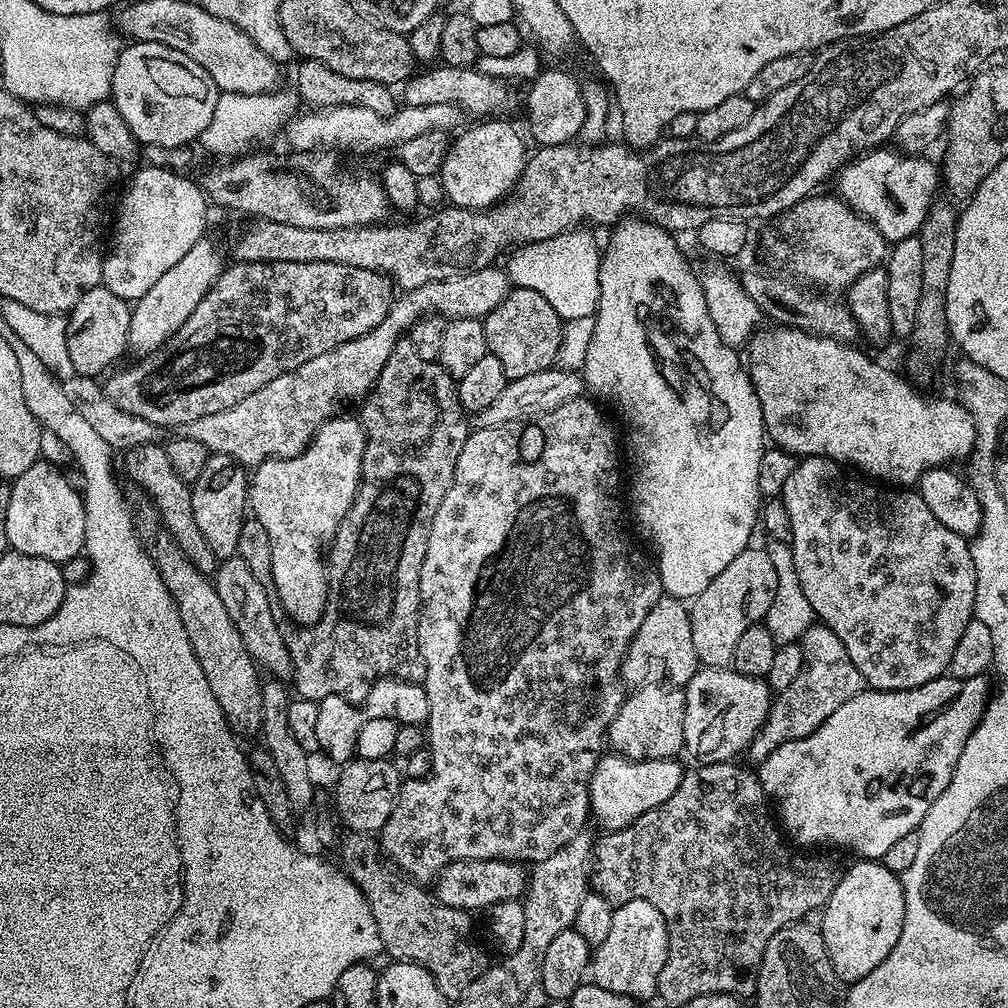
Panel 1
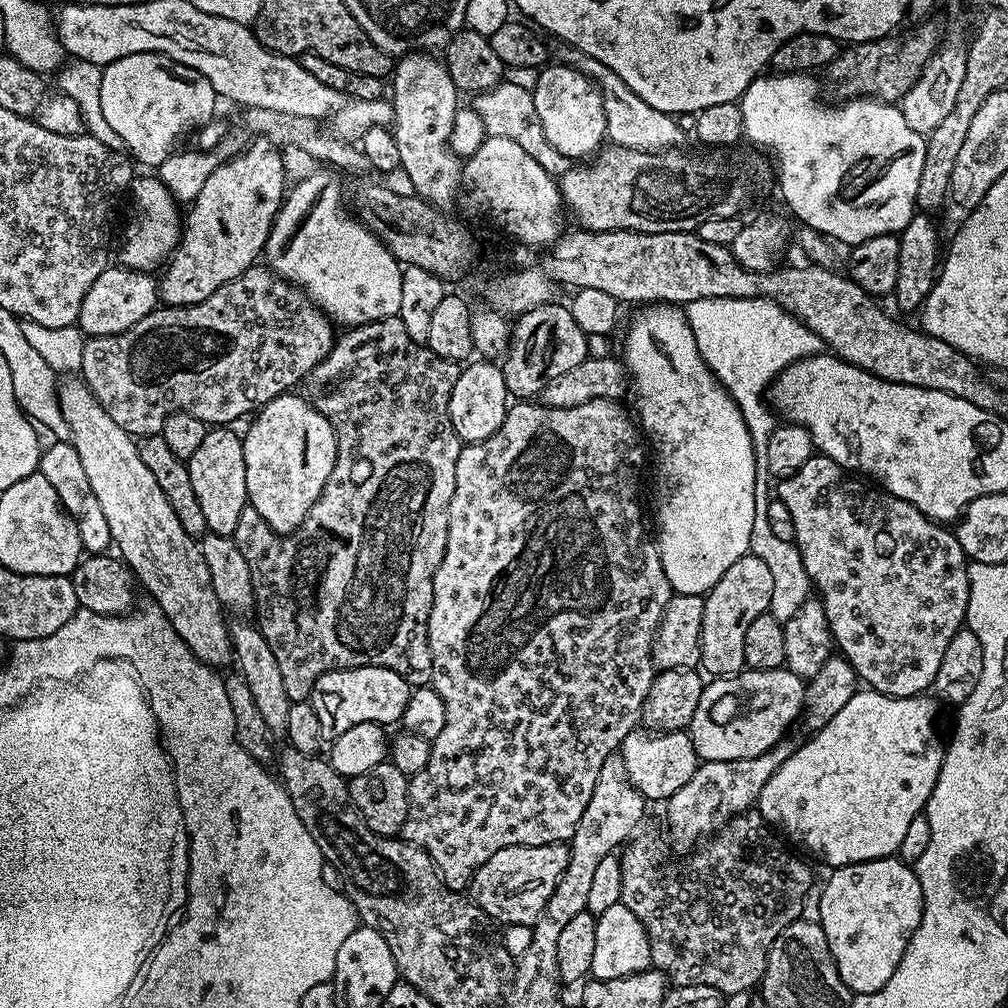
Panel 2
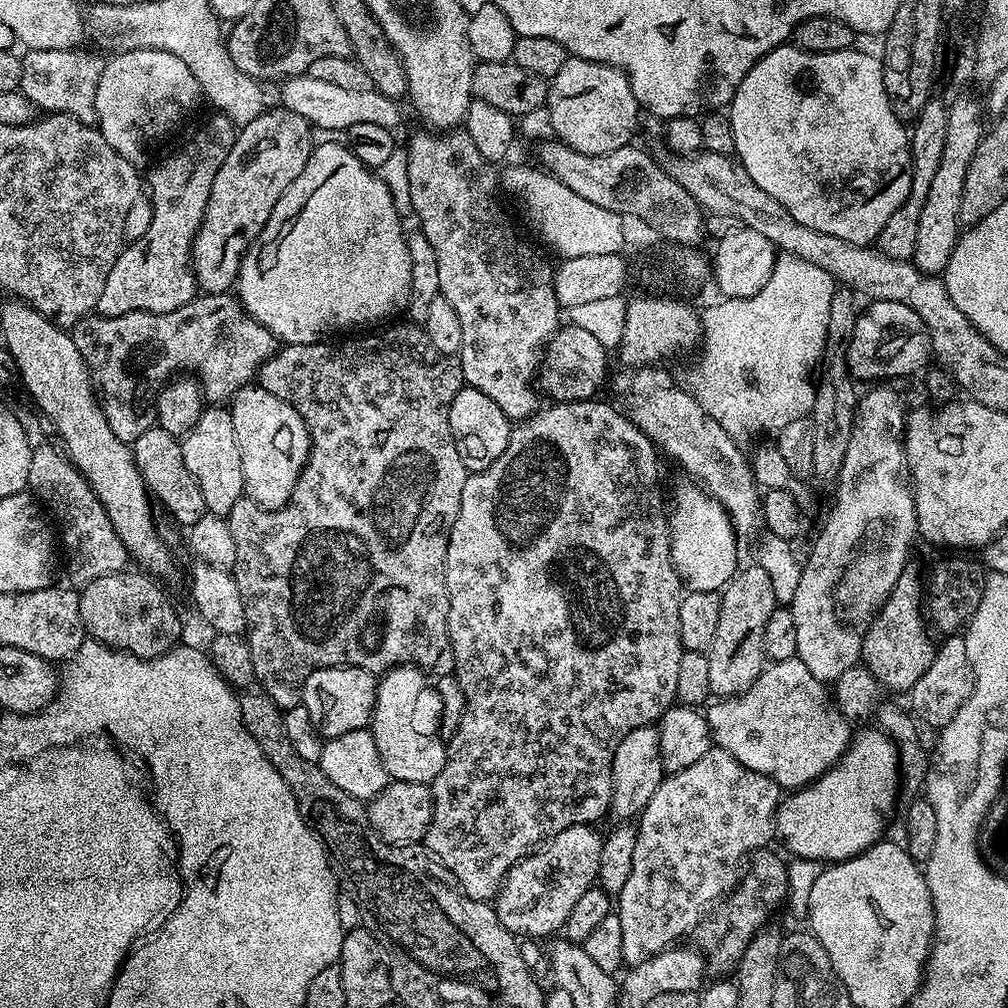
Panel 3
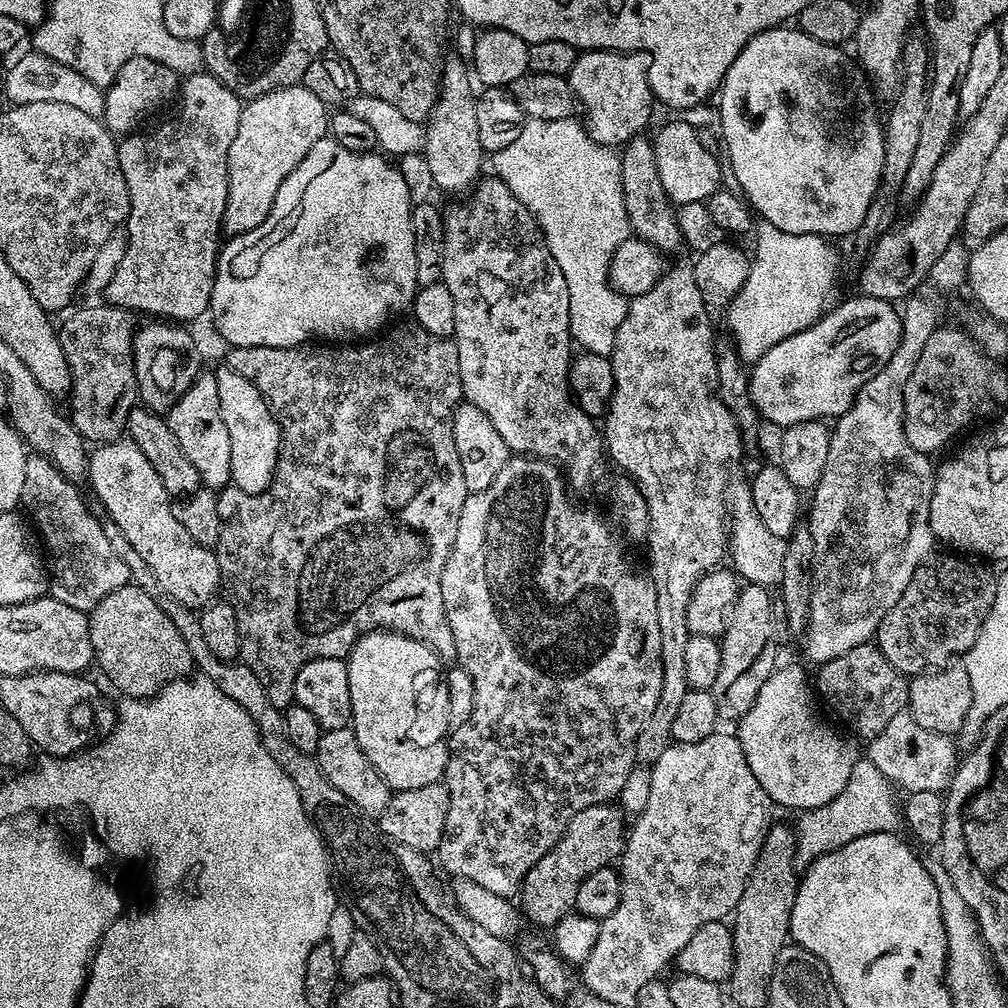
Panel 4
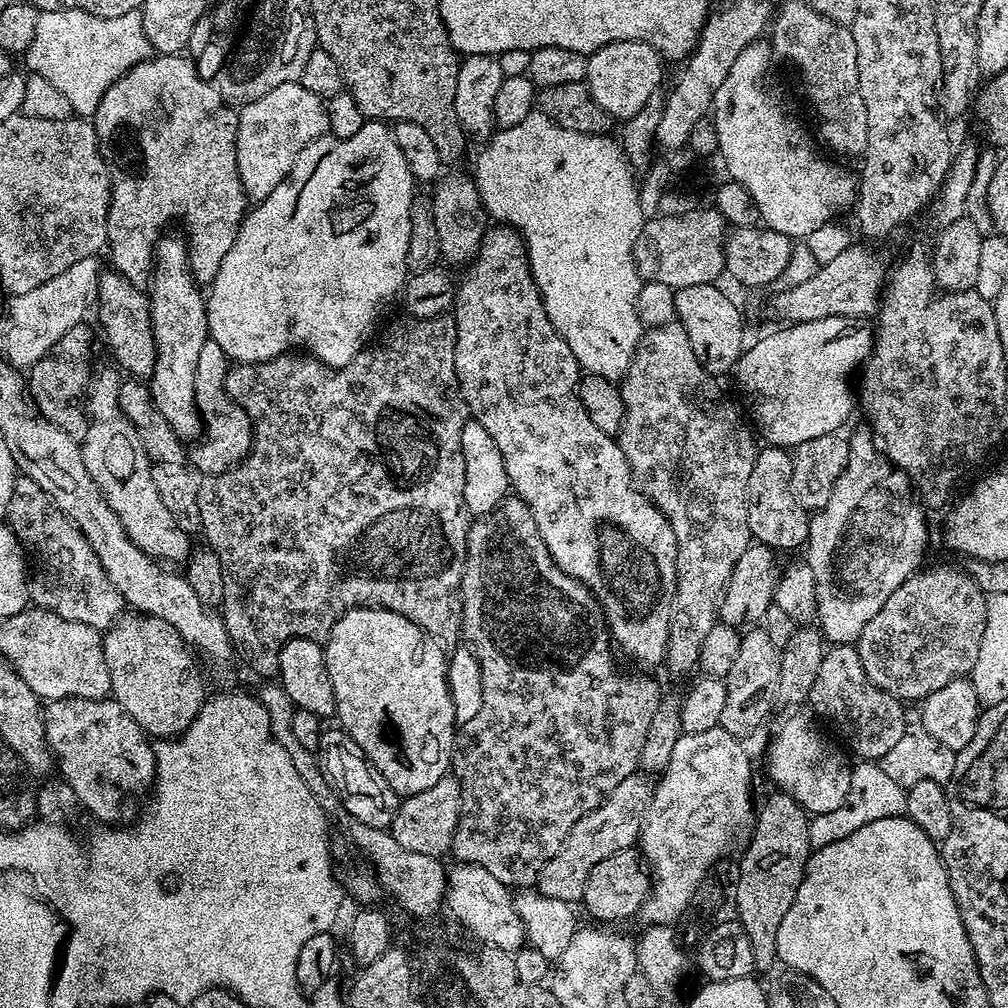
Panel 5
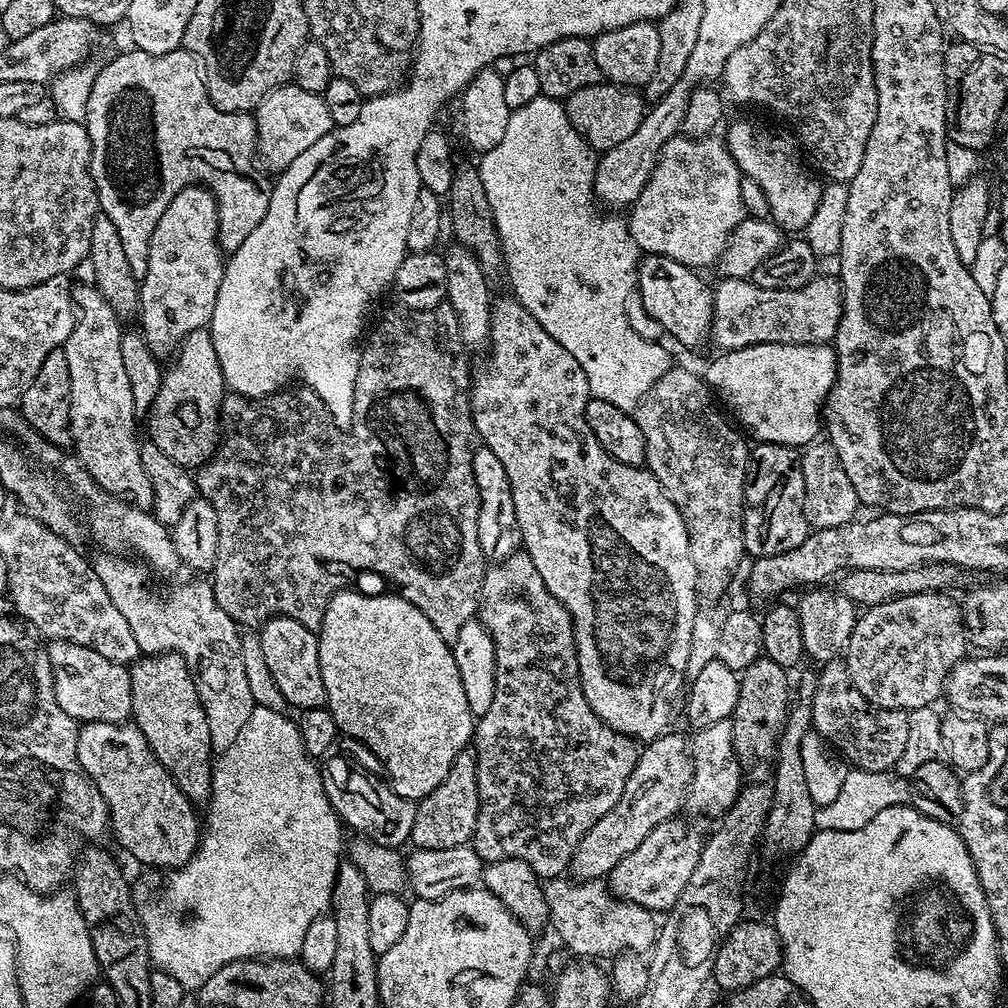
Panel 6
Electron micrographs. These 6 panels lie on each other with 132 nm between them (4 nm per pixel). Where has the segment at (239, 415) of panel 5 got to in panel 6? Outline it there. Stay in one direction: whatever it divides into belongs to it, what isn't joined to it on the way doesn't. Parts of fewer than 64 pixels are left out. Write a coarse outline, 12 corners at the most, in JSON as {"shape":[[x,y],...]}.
{"shape":[[208,328],[177,347],[148,432],[195,470],[222,440],[224,375]]}

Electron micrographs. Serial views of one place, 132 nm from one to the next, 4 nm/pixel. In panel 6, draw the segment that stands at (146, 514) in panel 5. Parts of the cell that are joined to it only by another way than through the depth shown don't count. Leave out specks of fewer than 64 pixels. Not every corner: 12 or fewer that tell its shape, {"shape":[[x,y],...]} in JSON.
{"shape":[[72,288],[75,455],[133,508],[151,509],[121,317]]}

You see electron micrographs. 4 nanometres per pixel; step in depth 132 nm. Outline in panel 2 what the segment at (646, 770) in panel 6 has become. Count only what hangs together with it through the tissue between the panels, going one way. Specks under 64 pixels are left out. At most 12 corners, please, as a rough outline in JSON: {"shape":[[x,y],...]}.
{"shape":[[567,843],[506,846],[478,866],[470,899],[502,926],[533,925]]}

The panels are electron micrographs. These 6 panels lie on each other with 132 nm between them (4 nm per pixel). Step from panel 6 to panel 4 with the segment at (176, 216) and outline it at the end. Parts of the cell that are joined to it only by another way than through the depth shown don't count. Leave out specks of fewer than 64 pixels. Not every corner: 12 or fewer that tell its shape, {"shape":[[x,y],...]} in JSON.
{"shape":[[215,371],[196,381],[166,419],[201,485],[232,484],[230,434]]}

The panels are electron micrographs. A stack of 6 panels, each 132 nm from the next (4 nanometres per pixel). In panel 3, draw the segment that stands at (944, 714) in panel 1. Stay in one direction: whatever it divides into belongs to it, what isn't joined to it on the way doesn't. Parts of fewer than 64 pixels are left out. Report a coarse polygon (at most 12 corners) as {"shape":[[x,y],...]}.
{"shape":[[887,732],[789,791],[775,835],[803,860],[879,844],[902,792]]}

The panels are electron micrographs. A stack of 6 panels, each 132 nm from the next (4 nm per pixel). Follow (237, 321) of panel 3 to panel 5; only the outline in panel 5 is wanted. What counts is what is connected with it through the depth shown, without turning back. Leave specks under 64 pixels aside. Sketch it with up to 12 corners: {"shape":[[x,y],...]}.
{"shape":[[87,323],[27,373],[28,392],[58,430],[82,442],[94,375]]}

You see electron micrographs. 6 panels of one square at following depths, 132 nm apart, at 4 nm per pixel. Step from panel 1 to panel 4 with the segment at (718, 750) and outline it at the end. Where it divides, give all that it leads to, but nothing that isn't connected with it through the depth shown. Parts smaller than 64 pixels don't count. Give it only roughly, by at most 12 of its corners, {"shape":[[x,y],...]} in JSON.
{"shape":[[783,665],[738,721],[773,805],[826,806],[858,759]]}

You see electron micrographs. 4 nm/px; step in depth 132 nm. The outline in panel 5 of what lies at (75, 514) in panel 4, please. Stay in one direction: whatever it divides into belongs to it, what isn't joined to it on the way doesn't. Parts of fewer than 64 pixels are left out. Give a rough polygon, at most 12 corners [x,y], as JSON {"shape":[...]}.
{"shape":[[29,476],[6,522],[35,607],[107,630],[124,599],[94,546]]}

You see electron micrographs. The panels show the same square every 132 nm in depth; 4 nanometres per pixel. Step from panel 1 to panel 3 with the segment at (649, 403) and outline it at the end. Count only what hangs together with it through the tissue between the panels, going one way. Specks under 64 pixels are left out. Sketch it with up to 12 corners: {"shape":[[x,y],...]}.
{"shape":[[699,483],[670,508],[683,587],[720,592],[736,575],[738,537]]}

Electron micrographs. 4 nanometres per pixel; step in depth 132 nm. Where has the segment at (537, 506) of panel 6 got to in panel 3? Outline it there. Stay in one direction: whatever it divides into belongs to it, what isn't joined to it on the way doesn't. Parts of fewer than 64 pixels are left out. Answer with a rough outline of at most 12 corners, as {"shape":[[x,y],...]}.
{"shape":[[466,130],[409,138],[464,383],[519,422],[561,327],[553,265]]}

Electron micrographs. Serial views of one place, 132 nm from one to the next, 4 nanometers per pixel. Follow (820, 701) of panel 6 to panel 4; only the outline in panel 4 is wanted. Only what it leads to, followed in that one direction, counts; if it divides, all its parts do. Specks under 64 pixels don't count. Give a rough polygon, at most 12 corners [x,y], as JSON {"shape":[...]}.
{"shape":[[875,643],[815,671],[815,695],[865,738],[908,707]]}

